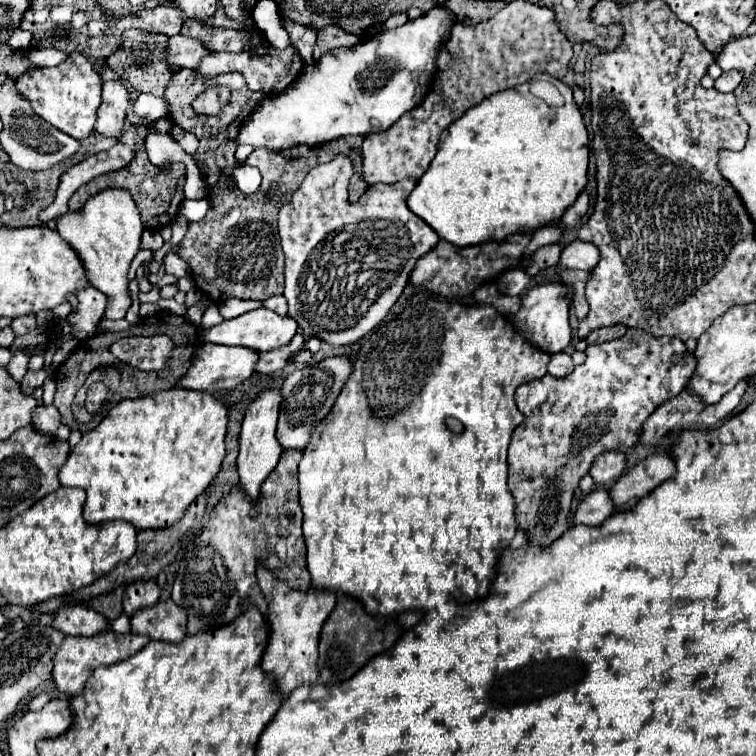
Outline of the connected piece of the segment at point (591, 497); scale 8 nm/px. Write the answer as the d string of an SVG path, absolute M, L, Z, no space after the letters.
M597 489L597 491L587 493L587 495L579 501L571 523L573 523L573 525L579 525L579 523L581 523L581 525L593 527L593 525L603 523L613 511L615 511L615 507L613 507L613 503L611 503L609 493L603 491L603 489Z

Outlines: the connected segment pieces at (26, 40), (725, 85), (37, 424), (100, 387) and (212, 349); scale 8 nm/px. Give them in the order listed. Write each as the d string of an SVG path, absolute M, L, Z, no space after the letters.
M15 31L13 37L7 39L7 45L13 47L13 49L29 49L31 45L31 33L29 31Z
M725 71L721 73L721 77L715 79L715 89L721 93L731 93L741 83L741 79L743 79L741 71Z
M38 405L32 412L32 426L45 433L45 435L55 435L57 427L61 425L61 415L57 408L51 405Z
M101 381L91 383L91 385L89 385L89 389L87 389L85 409L87 409L89 413L95 413L95 411L101 407L101 403L103 403L105 395L107 395L107 387L105 387Z
M203 343L195 349L195 355L191 359L191 367L177 381L177 385L183 387L183 389L207 391L207 393L219 393L219 391L235 389L239 383L243 383L245 379L249 379L253 375L253 365L255 363L257 363L257 353L253 353L251 349Z

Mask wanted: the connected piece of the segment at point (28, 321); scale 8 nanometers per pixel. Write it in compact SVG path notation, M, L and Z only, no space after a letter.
M35 315L17 317L17 319L13 319L11 327L13 327L15 335L25 335L25 333L29 333L31 329L35 329L35 327L37 327L37 323L35 323Z

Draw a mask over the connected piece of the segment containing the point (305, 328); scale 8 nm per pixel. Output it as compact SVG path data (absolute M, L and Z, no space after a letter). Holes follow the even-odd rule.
M339 155L337 159L333 159L333 161L329 161L329 163L317 165L315 169L309 171L307 179L305 179L303 185L295 191L295 195L291 197L291 201L289 201L287 205L283 205L281 211L279 211L279 235L281 235L283 253L285 253L285 293L283 293L283 295L285 295L287 303L289 303L289 315L291 315L291 319L297 321L299 331L301 331L303 335L309 335L309 339L305 341L305 349L307 349L309 353L313 353L313 355L321 349L321 341L325 341L325 343L329 343L329 345L333 345L333 347L343 347L343 345L357 343L363 335L367 335L373 327L377 327L377 325L383 321L383 317L389 313L389 309L393 307L393 303L401 297L401 293L403 293L403 289L405 289L405 285L407 285L407 281L409 281L409 277L411 277L411 271L413 271L417 259L423 257L425 253L429 253L429 251L437 245L437 241L439 241L437 233L433 233L433 229L429 229L429 225L425 225L415 213L411 213L411 209L407 209L407 195L409 195L409 193L413 191L413 187L415 187L415 183L413 183L411 179L399 181L399 183L393 183L393 185L385 185L385 183L373 185L373 187L369 187L369 189L361 195L361 199L359 199L357 203L347 203L347 181L349 181L351 175L353 175L353 169L351 169L351 159L349 159L347 155ZM371 275L375 275L375 289L373 289L373 293L361 293L361 287L367 285L367 281L371 279Z

